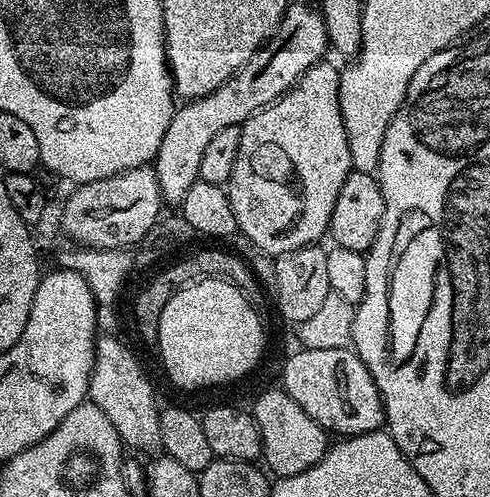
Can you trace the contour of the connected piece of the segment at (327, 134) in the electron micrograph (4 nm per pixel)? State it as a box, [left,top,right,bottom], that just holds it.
[228,61,352,257]

